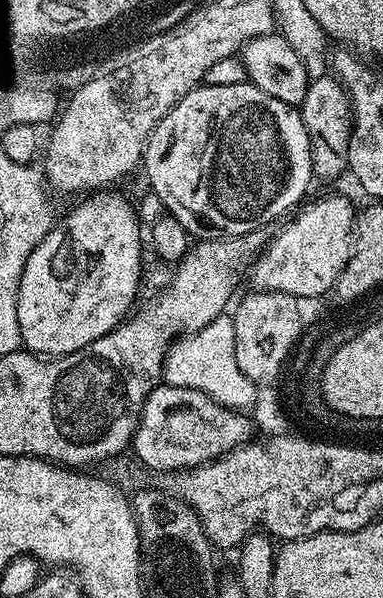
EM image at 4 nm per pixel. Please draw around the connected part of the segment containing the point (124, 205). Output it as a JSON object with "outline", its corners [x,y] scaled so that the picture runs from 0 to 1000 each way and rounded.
{"outline":[[[248,319],[235,324],[230,336],[217,336],[175,365],[157,368],[123,391],[123,398],[97,411],[65,446],[60,448],[57,473],[50,477],[47,493],[47,538],[55,540],[57,582],[104,597],[125,600],[138,597],[167,597],[191,587],[211,587],[232,574],[264,567],[285,554],[295,554],[345,522],[342,508],[363,490],[363,462],[373,457],[373,403],[363,398],[363,363],[352,349],[311,323],[279,323],[290,319]]]}

